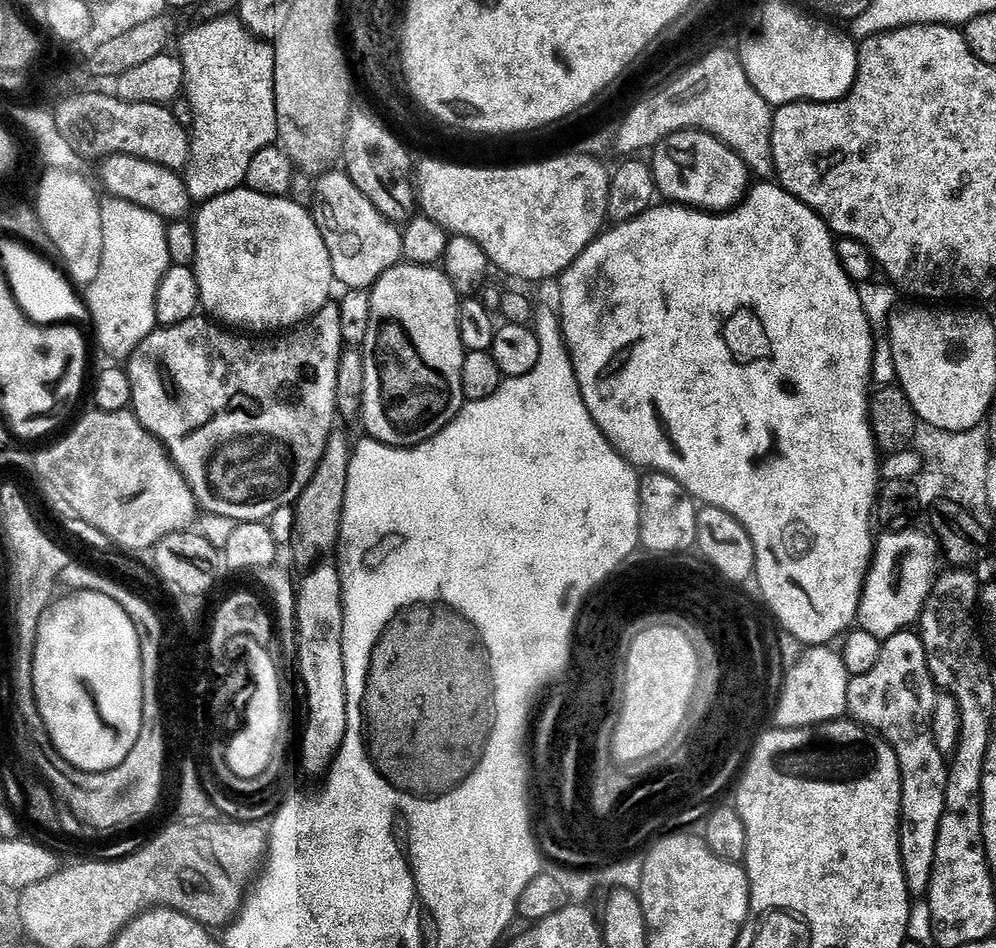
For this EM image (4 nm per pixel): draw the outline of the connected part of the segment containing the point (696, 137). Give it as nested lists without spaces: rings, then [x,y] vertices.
[[[709,132],[670,134],[651,149],[650,165],[657,193],[665,201],[687,204],[689,208],[699,208],[705,212],[719,214],[735,208],[750,187],[750,173],[742,158],[738,158],[738,154],[730,150],[730,146],[726,146]]]

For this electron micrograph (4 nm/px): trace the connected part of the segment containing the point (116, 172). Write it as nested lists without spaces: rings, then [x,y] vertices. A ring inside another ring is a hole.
[[[105,155],[99,163],[101,164],[98,184],[103,191],[105,188],[108,196],[134,202],[134,206],[142,206],[158,214],[166,222],[183,221],[188,216],[188,207],[193,207],[194,201],[186,190],[181,173],[166,170],[166,166],[158,166],[154,162],[146,162],[133,156]]]

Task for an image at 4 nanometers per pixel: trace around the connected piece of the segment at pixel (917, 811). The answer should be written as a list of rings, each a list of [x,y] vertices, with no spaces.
[[[915,631],[894,634],[880,645],[878,662],[870,674],[851,677],[847,715],[880,733],[898,754],[902,774],[900,807],[900,853],[906,886],[913,897],[925,895],[934,870],[938,826],[946,806],[948,764],[932,737],[932,715],[936,712],[938,689],[926,662],[926,646]]]

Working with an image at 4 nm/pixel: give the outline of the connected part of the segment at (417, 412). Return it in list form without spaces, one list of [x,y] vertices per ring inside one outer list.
[[[401,262],[386,270],[369,293],[369,325],[362,345],[365,368],[364,395],[358,412],[364,415],[369,437],[383,444],[407,447],[438,434],[464,407],[462,362],[465,349],[459,333],[461,293],[443,267]]]

